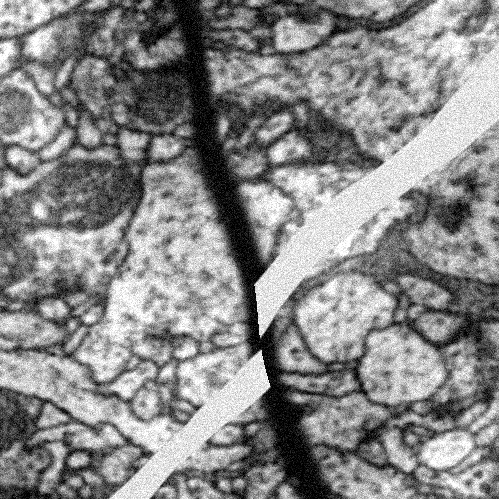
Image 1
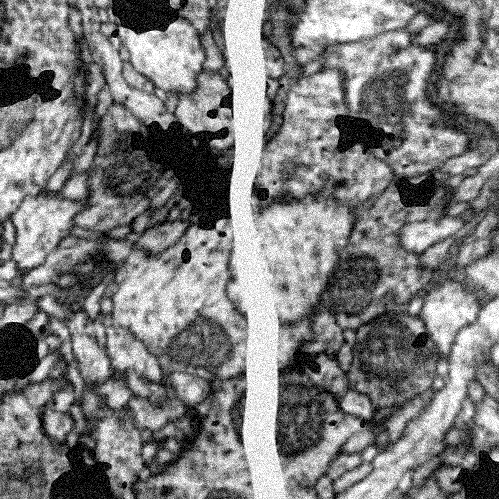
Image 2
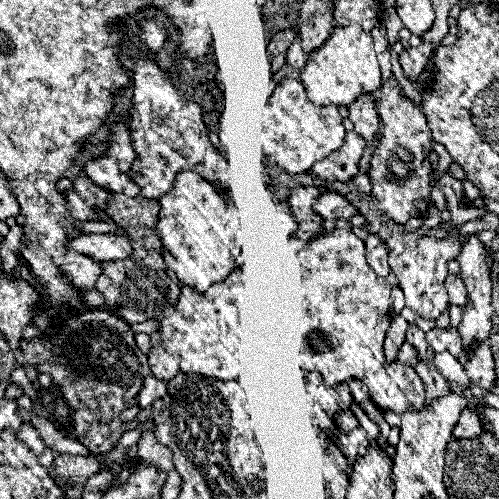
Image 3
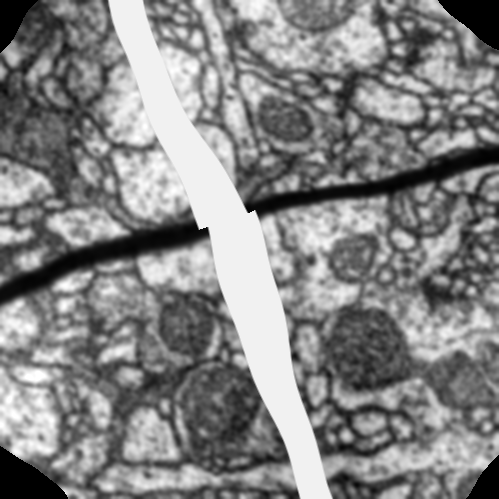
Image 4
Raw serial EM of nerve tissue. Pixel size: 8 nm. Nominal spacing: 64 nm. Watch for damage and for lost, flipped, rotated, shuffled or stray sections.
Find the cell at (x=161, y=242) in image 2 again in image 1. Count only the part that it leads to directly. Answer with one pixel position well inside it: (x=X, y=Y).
(x=240, y=332)

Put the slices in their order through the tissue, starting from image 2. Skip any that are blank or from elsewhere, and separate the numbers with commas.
2, 4, 3, 1

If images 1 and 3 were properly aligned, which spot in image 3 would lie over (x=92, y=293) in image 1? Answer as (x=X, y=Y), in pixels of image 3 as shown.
(x=341, y=400)

